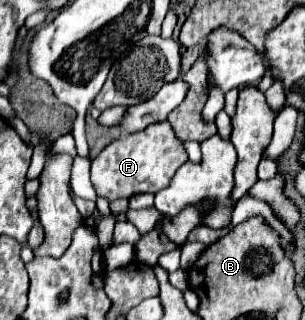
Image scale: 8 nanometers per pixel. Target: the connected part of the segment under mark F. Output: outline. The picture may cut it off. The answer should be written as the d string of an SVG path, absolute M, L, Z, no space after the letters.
M157 122L147 126L143 132L121 136L101 150L91 162L90 179L97 195L110 202L117 198L129 198L139 192L157 194L171 184L173 174L185 160L187 154L183 142L175 138L169 122Z

